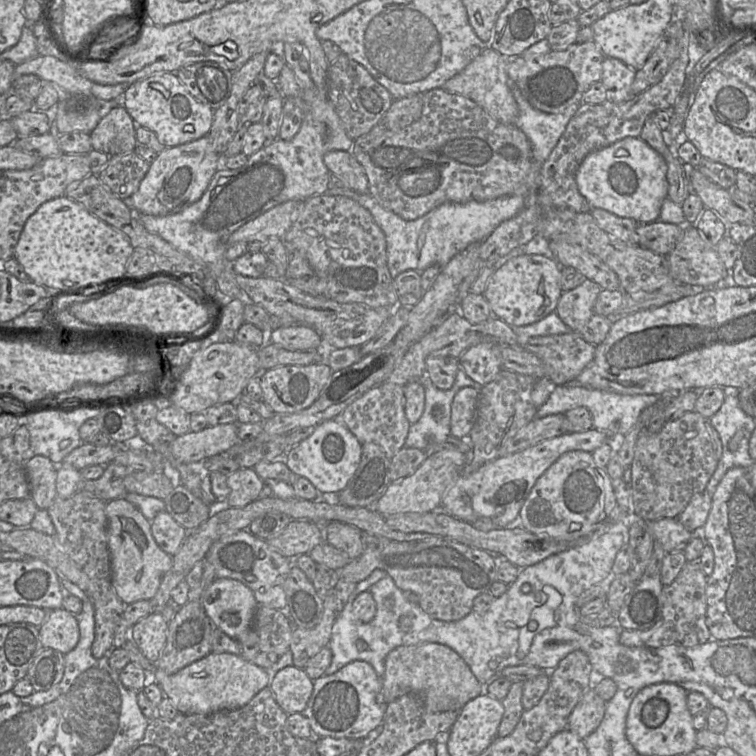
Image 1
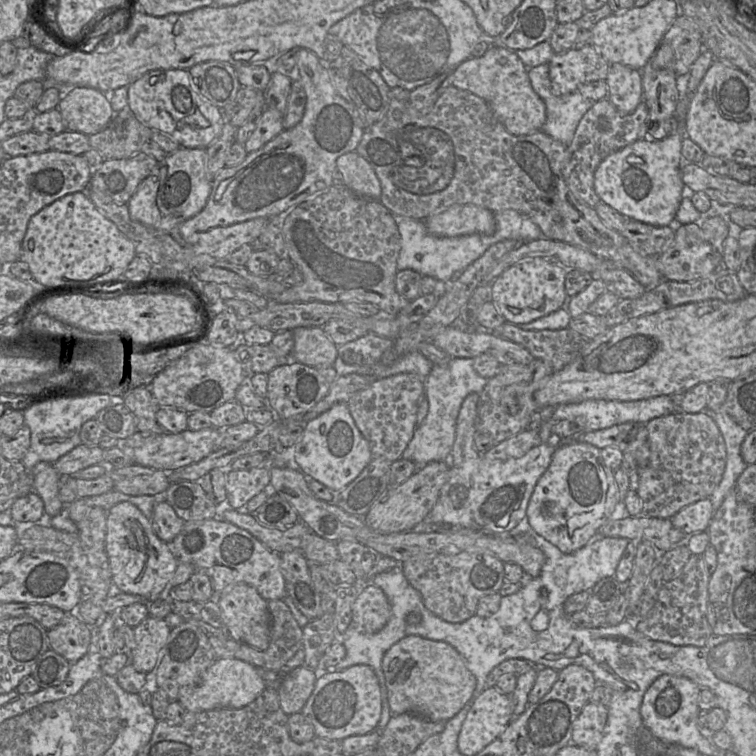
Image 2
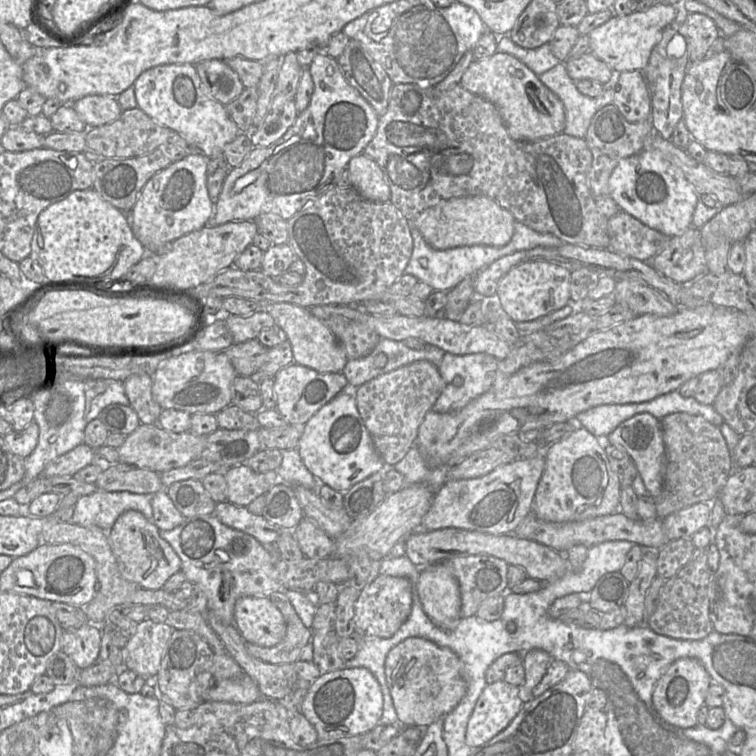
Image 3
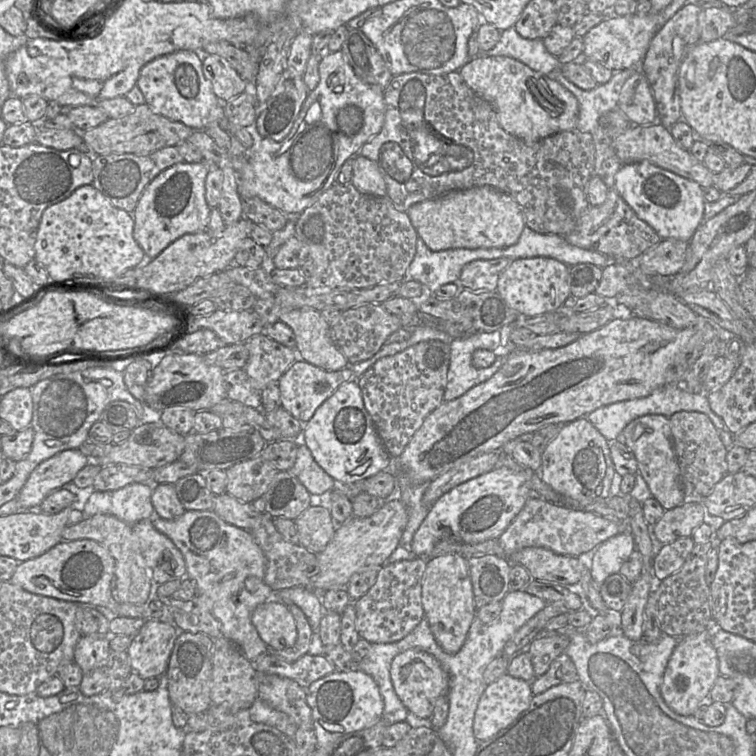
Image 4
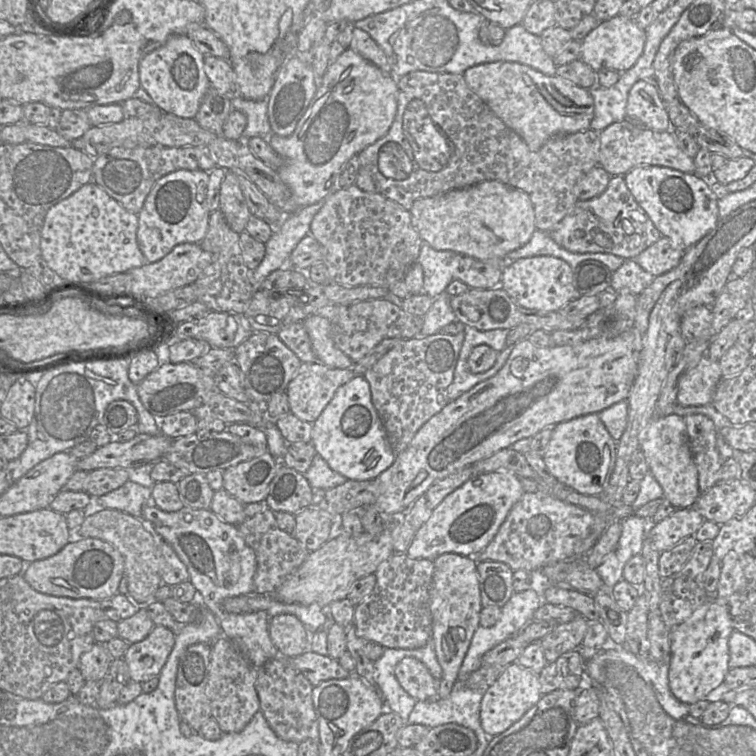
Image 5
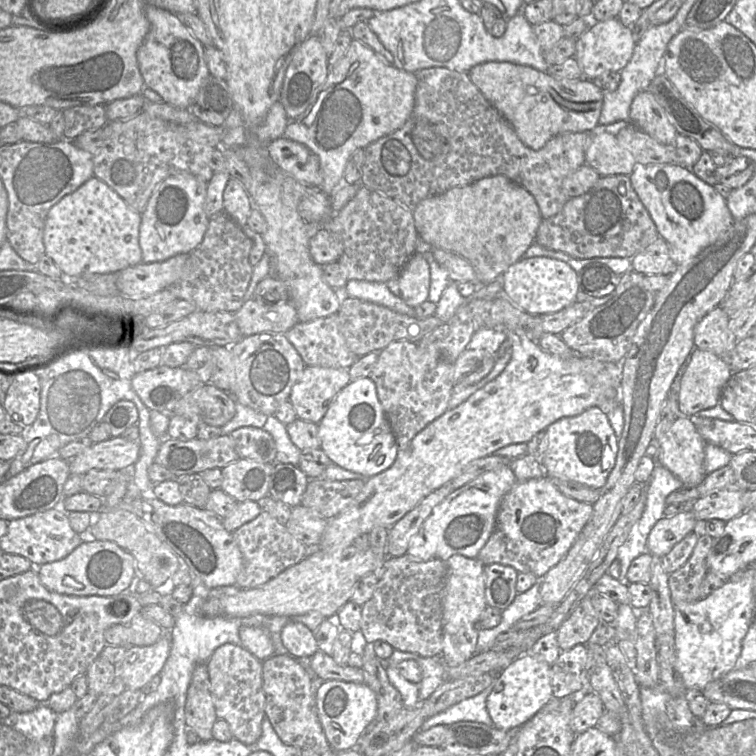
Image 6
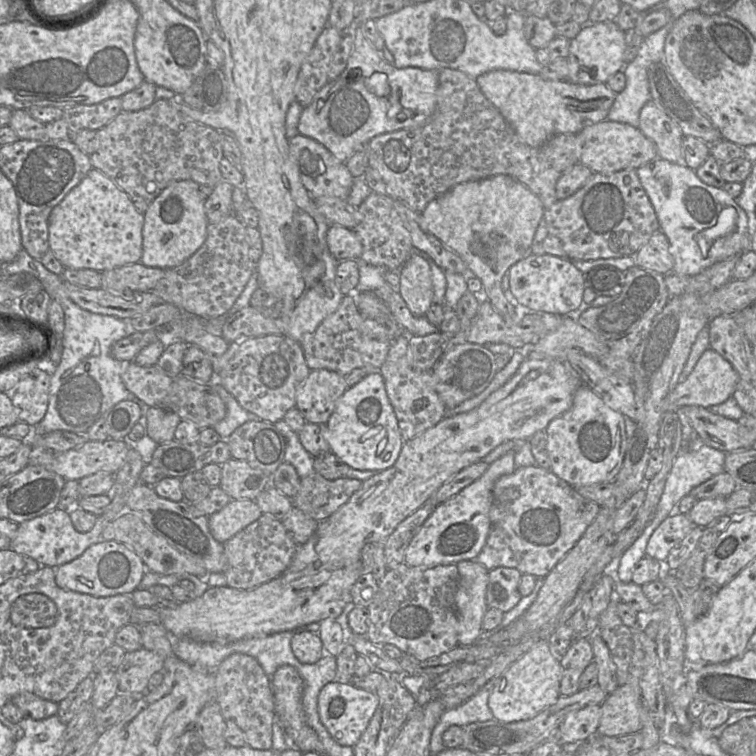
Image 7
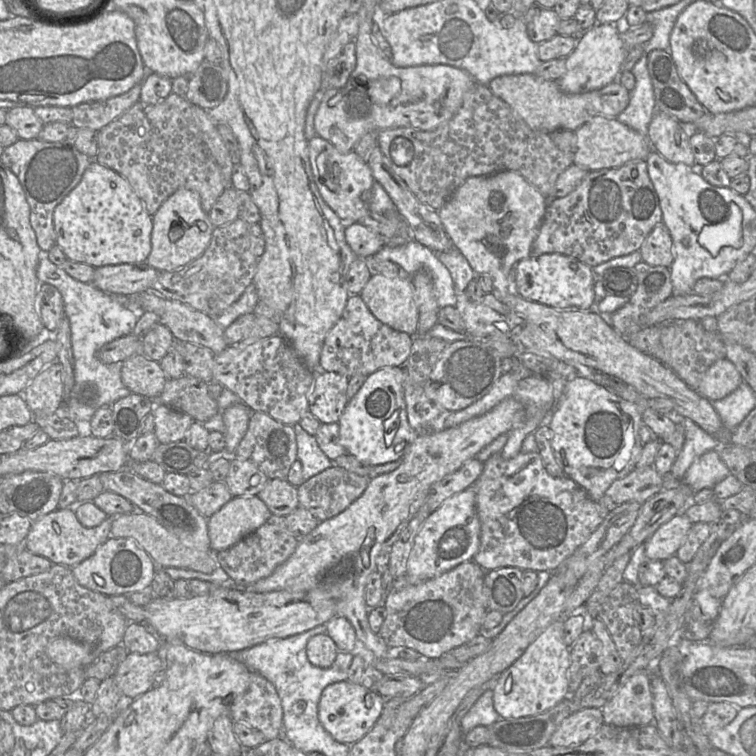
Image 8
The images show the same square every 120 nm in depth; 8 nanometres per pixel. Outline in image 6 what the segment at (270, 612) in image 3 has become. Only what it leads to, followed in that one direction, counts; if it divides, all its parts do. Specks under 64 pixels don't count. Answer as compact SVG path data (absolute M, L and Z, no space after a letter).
M299 622L286 624L281 631L281 640L288 655L294 658L310 658L318 651L314 632Z

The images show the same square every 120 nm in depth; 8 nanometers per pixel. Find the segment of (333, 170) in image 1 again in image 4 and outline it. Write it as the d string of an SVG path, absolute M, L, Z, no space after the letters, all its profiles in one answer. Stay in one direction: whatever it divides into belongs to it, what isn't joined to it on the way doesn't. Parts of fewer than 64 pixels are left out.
M360 154L353 157L352 185L366 196L384 197L387 195L386 182L377 165Z

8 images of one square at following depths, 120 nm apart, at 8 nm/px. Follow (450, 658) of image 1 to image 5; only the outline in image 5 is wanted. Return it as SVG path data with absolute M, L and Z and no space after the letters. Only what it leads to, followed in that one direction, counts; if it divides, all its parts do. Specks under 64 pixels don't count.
M403 658L395 667L395 676L402 688L417 701L432 700L438 695L439 681L416 658Z

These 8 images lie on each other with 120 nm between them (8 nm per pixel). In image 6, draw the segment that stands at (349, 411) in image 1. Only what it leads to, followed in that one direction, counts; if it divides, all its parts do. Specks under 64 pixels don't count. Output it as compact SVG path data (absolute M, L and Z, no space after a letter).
M466 302L451 318L450 328L444 339L427 346L407 340L392 341L380 351L368 376L376 385L378 399L399 449L406 449L417 433L449 409L455 362L475 332L475 322Z

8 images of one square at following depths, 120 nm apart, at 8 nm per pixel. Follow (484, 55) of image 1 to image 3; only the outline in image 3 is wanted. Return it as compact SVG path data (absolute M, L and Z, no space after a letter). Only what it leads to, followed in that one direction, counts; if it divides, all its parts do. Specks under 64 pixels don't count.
M496 52L472 61L459 84L494 104L508 135L516 141L534 142L563 133L565 112L562 102L525 64L510 54Z

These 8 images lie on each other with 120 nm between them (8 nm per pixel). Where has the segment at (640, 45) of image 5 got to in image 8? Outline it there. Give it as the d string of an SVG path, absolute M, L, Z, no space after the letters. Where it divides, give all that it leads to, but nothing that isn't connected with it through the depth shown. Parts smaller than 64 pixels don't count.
M596 24L592 28L590 28L584 32L581 32L578 36L571 36L571 37L578 37L578 42L577 42L574 50L570 53L570 55L565 58L566 72L559 79L559 81L557 81L560 89L563 92L569 93L569 94L580 94L580 93L585 93L585 92L591 92L591 91L595 91L595 90L600 90L600 89L606 87L607 85L609 85L610 83L617 81L618 76L620 75L621 64L622 64L623 60L625 59L627 50L626 50L623 40L621 38L621 33L618 31L618 29L615 27L614 24L601 24L601 25Z

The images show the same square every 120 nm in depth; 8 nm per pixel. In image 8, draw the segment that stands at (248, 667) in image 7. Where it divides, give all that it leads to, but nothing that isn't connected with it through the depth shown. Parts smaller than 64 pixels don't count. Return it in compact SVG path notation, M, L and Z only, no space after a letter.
M251 671L248 688L233 701L229 716L263 733L266 740L279 736L283 725L281 700L274 685Z

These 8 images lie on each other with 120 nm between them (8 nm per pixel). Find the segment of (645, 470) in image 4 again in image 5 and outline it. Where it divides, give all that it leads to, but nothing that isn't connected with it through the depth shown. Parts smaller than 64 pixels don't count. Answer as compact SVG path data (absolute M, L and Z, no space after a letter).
M676 414L655 417L641 434L640 450L649 465L649 472L663 489L663 498L676 509L694 507L701 493L698 484L698 471L690 450L684 417Z

